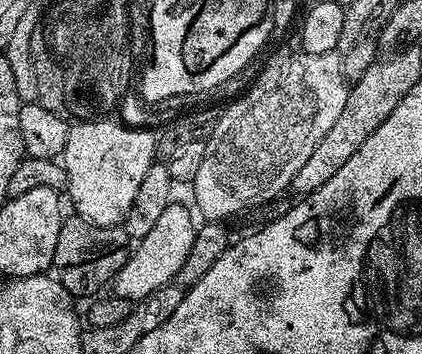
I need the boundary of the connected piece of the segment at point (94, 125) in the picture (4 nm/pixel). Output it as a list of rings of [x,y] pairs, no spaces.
[[[116,119],[76,121],[68,130],[66,147],[62,154],[62,164],[68,176],[66,197],[72,200],[72,205],[76,208],[73,210],[95,225],[123,226],[130,206],[134,203],[138,186],[146,176],[146,171],[150,171],[150,167],[157,160],[156,141],[155,132],[144,127],[125,125]]]

